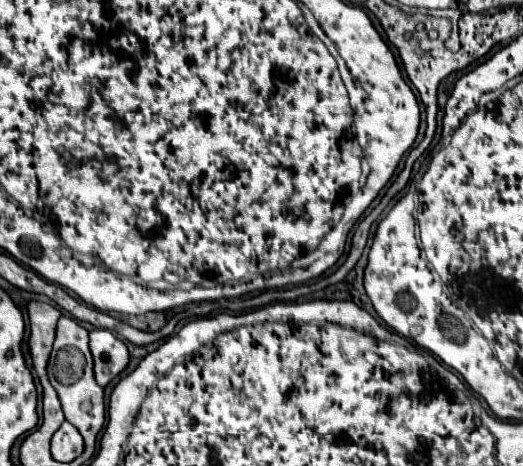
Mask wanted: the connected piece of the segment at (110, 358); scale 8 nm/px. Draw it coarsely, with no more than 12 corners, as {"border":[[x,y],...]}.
{"border":[[89,332],[93,372],[107,386],[129,362],[123,340]]}

